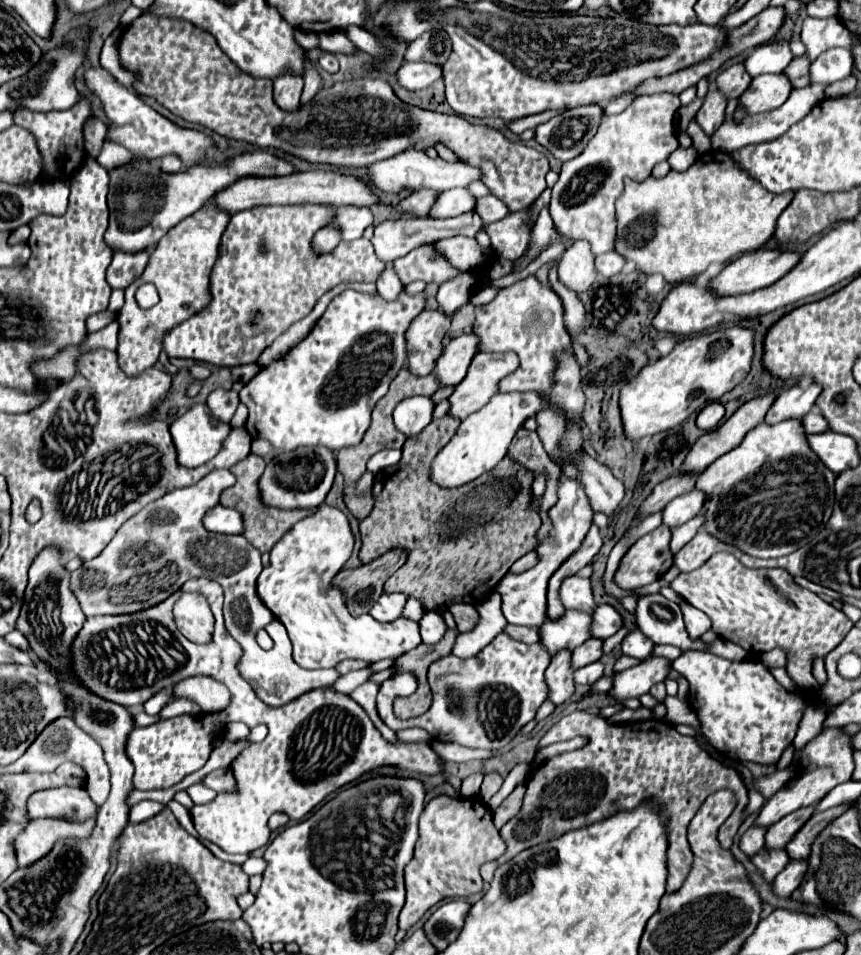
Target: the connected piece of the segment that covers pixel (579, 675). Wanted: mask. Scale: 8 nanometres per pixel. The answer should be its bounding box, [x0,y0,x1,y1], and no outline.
[574,662,604,684]

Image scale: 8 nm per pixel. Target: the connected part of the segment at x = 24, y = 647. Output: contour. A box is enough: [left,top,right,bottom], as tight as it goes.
[4,632,28,652]

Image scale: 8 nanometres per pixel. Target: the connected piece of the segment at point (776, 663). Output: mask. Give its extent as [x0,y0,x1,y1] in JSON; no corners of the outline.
[760,650,786,668]

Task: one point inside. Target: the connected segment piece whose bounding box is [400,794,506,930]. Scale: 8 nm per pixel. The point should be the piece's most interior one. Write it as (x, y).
(457, 835)

